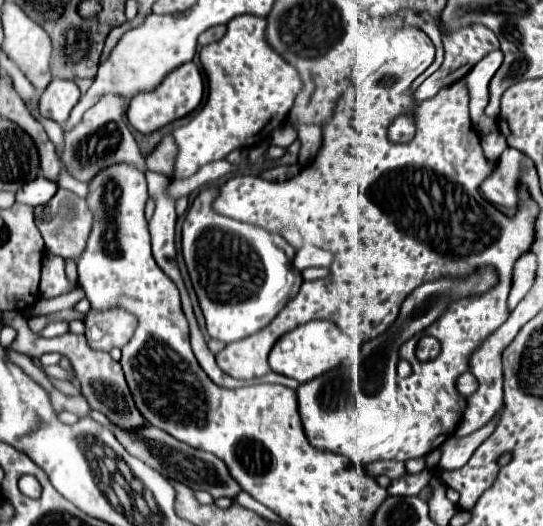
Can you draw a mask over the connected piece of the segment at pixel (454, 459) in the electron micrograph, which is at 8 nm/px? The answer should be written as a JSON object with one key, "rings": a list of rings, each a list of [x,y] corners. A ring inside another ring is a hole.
{"rings":[[[491,420],[489,424],[485,424],[483,428],[479,428],[477,432],[473,432],[469,436],[463,436],[463,438],[451,436],[451,438],[447,438],[447,442],[441,444],[441,448],[439,448],[441,450],[439,466],[445,468],[445,470],[453,470],[453,468],[463,466],[471,458],[471,454],[475,452],[475,448],[493,432],[495,424],[497,422]]]}

